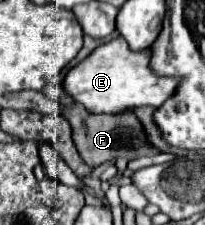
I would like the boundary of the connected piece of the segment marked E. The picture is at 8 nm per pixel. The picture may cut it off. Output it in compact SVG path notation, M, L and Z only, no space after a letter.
M113 38L67 72L63 90L91 114L121 114L139 106L159 108L173 94L177 82L173 78L157 78L149 68L149 58L151 50L133 52L121 38Z

